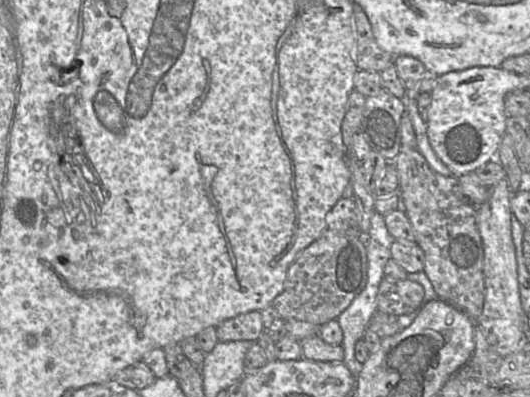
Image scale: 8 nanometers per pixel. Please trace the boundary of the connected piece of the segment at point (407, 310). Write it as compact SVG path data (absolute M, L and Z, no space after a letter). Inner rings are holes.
M384 278L377 293L378 309L400 316L416 312L424 303L424 289L410 280Z

